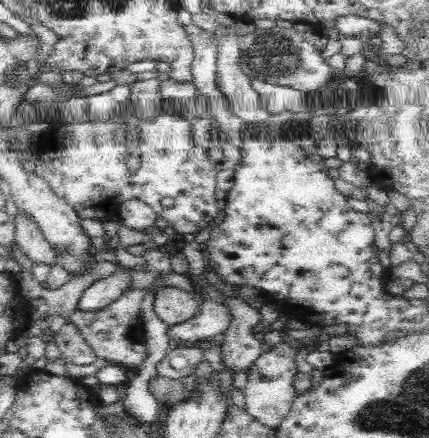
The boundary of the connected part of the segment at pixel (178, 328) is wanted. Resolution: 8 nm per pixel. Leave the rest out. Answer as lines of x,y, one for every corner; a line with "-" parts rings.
202,298
198,312
186,322
170,326
168,335
182,345
193,346
195,342
211,340
222,334
232,322
230,307
217,299

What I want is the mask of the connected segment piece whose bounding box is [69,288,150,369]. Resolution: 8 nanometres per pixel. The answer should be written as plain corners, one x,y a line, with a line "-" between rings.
140,288
124,291
120,298
100,312
80,312
76,310
69,316
85,343
94,351
97,358
104,358
113,364
124,364
126,368
139,368
144,358
148,358
146,343
140,326
139,313
144,296
150,289

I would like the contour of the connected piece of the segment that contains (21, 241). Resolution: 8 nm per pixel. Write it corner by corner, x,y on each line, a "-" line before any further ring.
13,212
14,236
22,254
33,264
57,266
50,243
42,236
33,220

